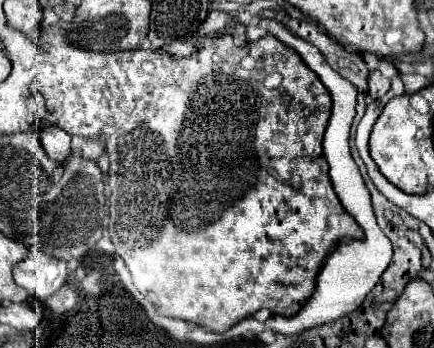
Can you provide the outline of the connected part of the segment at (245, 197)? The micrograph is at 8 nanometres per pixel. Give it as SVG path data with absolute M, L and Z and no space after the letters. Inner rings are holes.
M43 26L41 28L41 42L39 44L45 48L45 64L43 64L41 72L31 82L29 91L37 103L36 115L37 118L41 118L40 126L59 126L65 132L69 132L71 136L81 136L85 140L101 140L101 136L107 136L105 138L105 150L107 150L107 156L109 156L109 178L107 180L109 180L109 190L111 190L111 196L109 196L109 236L113 240L113 246L115 246L117 254L125 260L125 266L129 268L137 290L143 294L143 296L139 296L139 292L131 292L130 295L141 305L150 320L151 314L157 312L161 316L173 316L173 318L181 318L183 322L193 322L197 326L209 328L211 332L227 332L237 320L247 318L247 316L251 316L253 312L257 312L261 308L267 308L267 310L271 310L277 316L291 318L291 316L295 316L303 308L303 304L307 302L307 298L311 298L311 292L315 292L315 278L317 278L317 274L319 274L319 270L321 270L321 266L323 266L323 262L325 262L325 258L327 258L333 242L337 242L341 238L363 238L363 228L355 222L355 218L351 218L351 214L347 214L347 210L343 210L337 194L333 192L333 186L331 186L331 180L329 180L329 170L327 170L327 160L323 158L323 130L327 128L327 118L331 116L331 96L327 94L327 88L319 82L319 78L315 78L315 72L307 70L307 66L299 58L299 54L295 54L295 50L291 50L289 46L283 46L281 42L277 42L277 38L267 36L267 38L261 38L259 42L247 42L243 46L237 46L233 42L233 36L231 34L219 34L219 36L211 38L211 42L207 46L197 48L189 58L175 58L169 52L163 52L163 50L145 50L145 48L135 48L131 52L129 50L117 50L117 52L85 50L85 48L81 48L77 44L71 44L71 40L67 38L65 28L61 28L61 26ZM273 72L279 72L283 76L283 82L281 82L281 88L267 90L263 86L263 80L269 74L273 74Z

